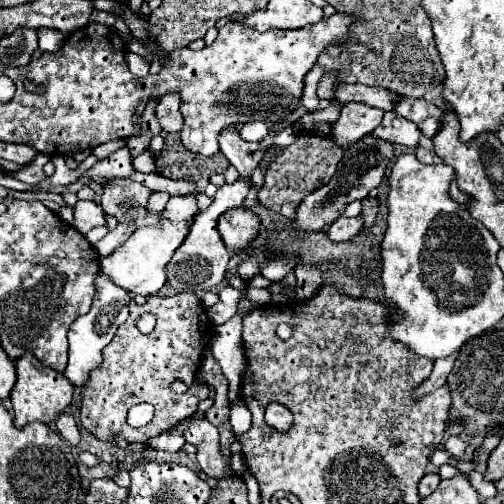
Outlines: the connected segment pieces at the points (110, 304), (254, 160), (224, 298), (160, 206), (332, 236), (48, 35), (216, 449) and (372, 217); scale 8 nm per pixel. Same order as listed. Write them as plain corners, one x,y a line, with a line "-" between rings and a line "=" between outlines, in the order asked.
102,271
96,275
94,285
96,285
96,295
92,301
92,309
86,315
78,317
68,329
70,349
68,349
68,365
64,375
72,385
84,385
86,377
90,377
90,371
102,363
102,349
106,347
106,343
112,341
116,329
128,319
128,305
132,301
130,293
114,285
112,279
=
232,127
222,129
218,135
218,145
220,151
224,153
224,157
230,161
230,165
234,165
240,173
240,177
252,175
252,171
258,167
258,163
262,161
262,153
276,143
282,145
292,145
296,139
294,129
284,129
278,137
264,137
260,143
246,143
240,139
238,131
234,131
=
228,287
220,289
218,303
208,309
208,317
210,317
212,325
222,325
228,319
232,319
236,315
236,311
238,311
240,299
242,299
240,289
228,289
=
155,191
150,196
146,209
150,212
159,213
165,208
165,204
170,199
170,194
166,192
=
338,217
338,221
334,221
328,227
328,239
334,243
346,243
346,241
354,241
356,235
362,231
362,219
360,217
=
38,29
40,31
40,51
42,53
56,53
56,49
62,47
64,35
52,29
=
196,419
192,421
190,429
184,433
186,441
198,447
196,459
200,469
208,477
222,479
226,473
230,473
230,459
222,455
220,451
220,435
218,429
208,419
=
366,197
362,200
363,209
360,213
360,216
363,219
363,226
370,229
372,225
374,225
374,221
376,221
376,214
378,212
378,199
370,199
370,197

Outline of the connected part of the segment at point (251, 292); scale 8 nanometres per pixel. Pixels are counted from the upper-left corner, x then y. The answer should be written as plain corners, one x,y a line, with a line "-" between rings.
248,287
246,289
246,299
250,301
250,303
256,303
256,305
260,305
262,301
272,301
272,293
268,291
268,289
256,289
256,287

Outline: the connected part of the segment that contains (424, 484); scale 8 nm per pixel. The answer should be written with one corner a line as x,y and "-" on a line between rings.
426,473
420,481
420,497
428,497
430,493
434,493
438,489
438,483
440,483
440,475
438,473

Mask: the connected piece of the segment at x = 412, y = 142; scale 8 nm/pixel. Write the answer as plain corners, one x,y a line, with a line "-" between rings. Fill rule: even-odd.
394,111
384,113
382,123
372,133
380,139
406,145
406,147
418,147
418,141
420,141
420,129
412,121
406,121

